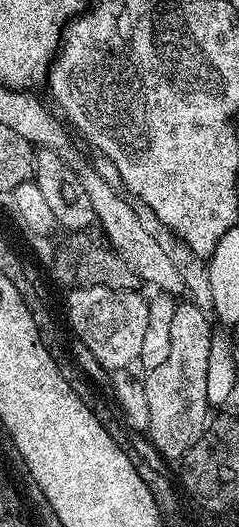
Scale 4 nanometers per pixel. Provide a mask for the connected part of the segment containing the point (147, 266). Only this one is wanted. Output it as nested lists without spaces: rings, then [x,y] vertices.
[[[83,169],[81,175],[84,192],[88,192],[89,198],[92,199],[97,225],[99,227],[102,225],[102,230],[106,233],[105,241],[126,261],[128,268],[132,268],[132,272],[136,272],[138,279],[147,287],[155,286],[156,289],[163,290],[166,294],[185,295],[186,285],[176,264],[172,264],[172,260],[168,260],[164,248],[160,248],[160,244],[156,244],[156,239],[146,231],[144,224],[140,224],[140,216],[136,216],[134,206],[126,203],[124,199],[118,198],[119,191],[115,187],[109,186],[98,175],[97,169]]]

